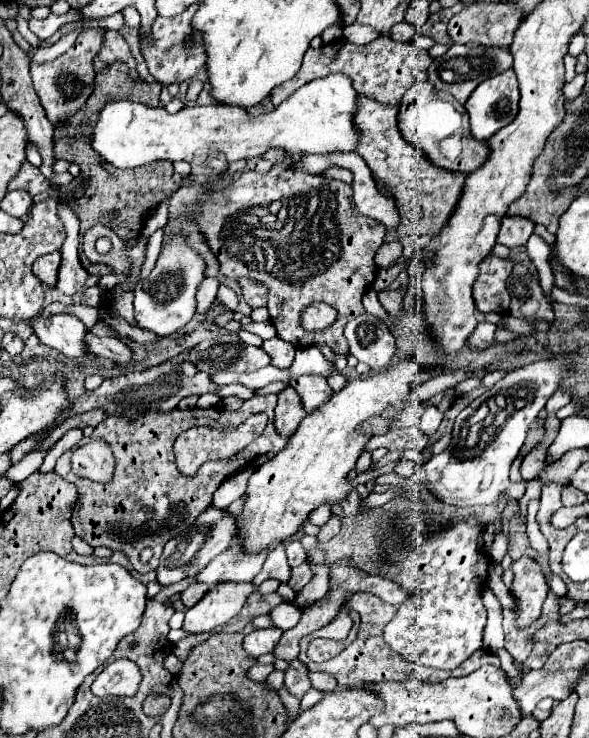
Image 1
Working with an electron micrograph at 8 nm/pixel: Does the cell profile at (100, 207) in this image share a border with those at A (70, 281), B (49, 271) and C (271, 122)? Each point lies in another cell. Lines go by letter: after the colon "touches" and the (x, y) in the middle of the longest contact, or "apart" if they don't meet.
A: touches (70, 208)
B: apart
C: touches (98, 154)

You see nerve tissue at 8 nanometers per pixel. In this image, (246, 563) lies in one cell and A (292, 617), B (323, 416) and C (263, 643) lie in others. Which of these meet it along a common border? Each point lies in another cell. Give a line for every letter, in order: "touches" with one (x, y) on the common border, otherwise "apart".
A: apart
B: touches (247, 552)
C: apart

